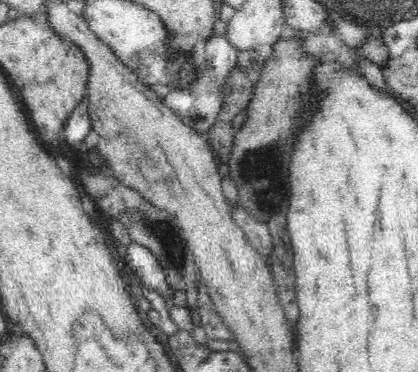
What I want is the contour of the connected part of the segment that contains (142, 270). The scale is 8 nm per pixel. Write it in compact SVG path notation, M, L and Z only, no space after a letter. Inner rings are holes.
M136 242L127 246L127 253L130 264L135 266L137 276L141 279L142 286L160 292L167 308L171 308L174 305L173 293L169 291L170 285L166 281L168 278L163 272L164 268L154 254L142 244Z

